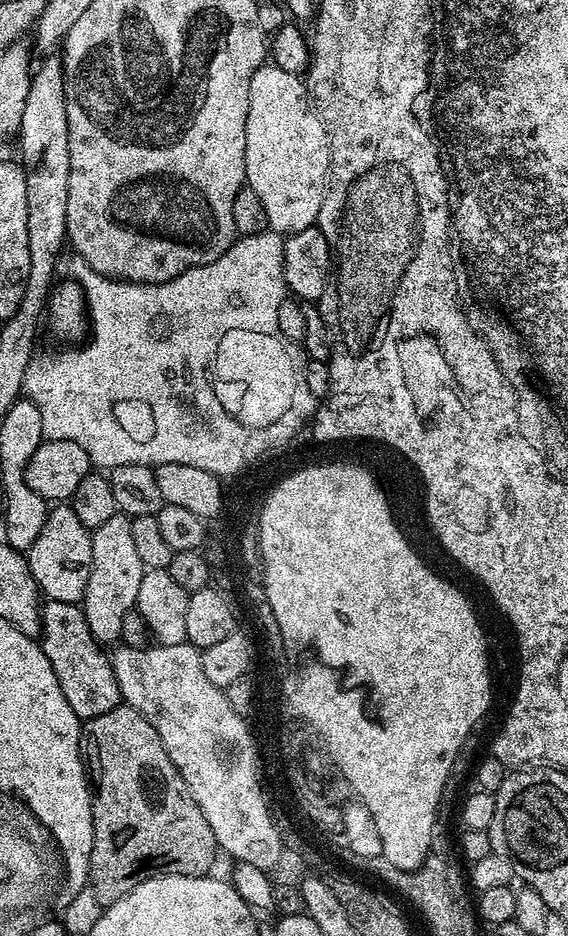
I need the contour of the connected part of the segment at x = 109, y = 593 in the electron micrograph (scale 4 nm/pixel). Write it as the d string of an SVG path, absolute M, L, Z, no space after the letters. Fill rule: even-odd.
M118 514L107 522L102 522L102 526L91 529L91 534L92 569L82 601L82 624L87 629L87 635L97 645L115 645L122 634L122 620L136 607L138 586L142 586L146 569L134 547L134 530L129 517Z

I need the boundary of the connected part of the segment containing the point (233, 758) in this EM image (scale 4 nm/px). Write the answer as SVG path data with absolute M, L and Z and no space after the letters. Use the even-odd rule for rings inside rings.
M183 643L178 646L162 646L156 644L146 648L129 648L120 646L110 656L112 672L120 687L120 699L127 707L138 710L148 719L150 726L158 730L158 738L170 754L170 762L182 774L194 802L206 814L206 822L210 822L210 830L214 830L214 838L221 853L229 852L236 862L250 862L250 866L258 866L266 870L266 842L274 842L272 826L268 822L260 795L256 792L255 772L252 764L252 744L244 732L243 725L232 716L234 706L226 698L224 688L208 676L208 669L202 659L201 649L193 644Z

